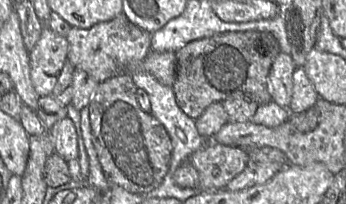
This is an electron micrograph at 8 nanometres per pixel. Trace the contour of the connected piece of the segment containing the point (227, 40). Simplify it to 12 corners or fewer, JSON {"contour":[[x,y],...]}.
{"contour":[[225,32],[175,52],[172,89],[197,119],[236,93],[273,101],[273,34]]}

